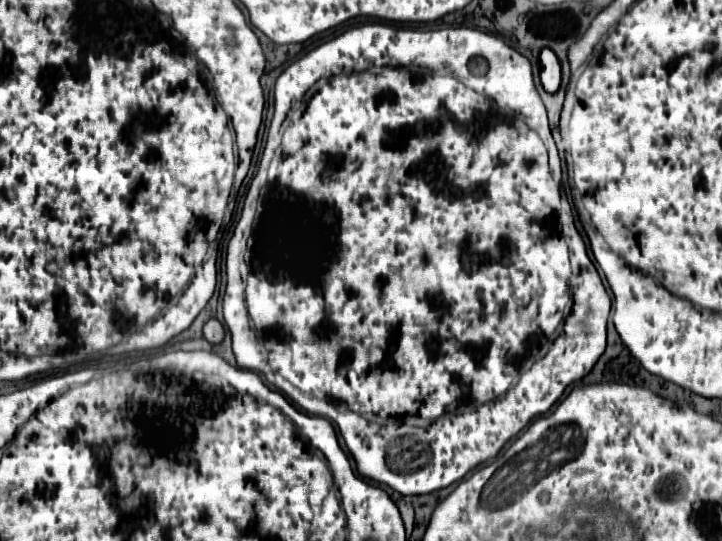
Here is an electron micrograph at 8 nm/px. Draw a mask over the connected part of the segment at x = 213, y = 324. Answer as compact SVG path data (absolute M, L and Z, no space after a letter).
M218 319L206 321L206 325L204 325L202 331L204 331L204 339L210 341L210 343L220 343L222 337L224 337L224 329L222 329L222 325L220 325Z

